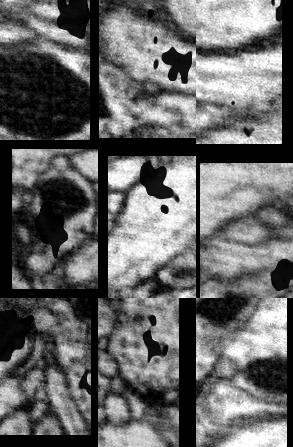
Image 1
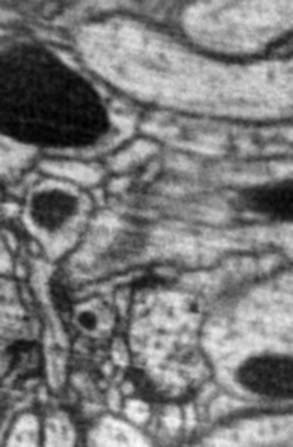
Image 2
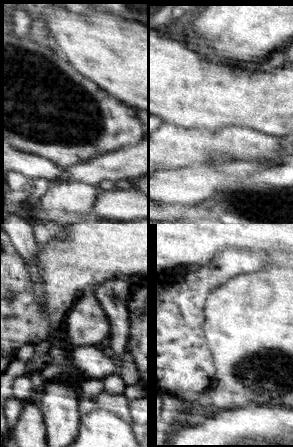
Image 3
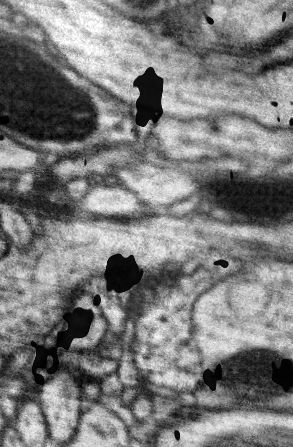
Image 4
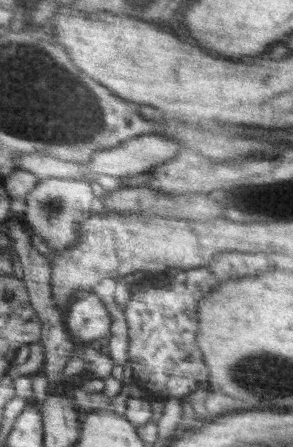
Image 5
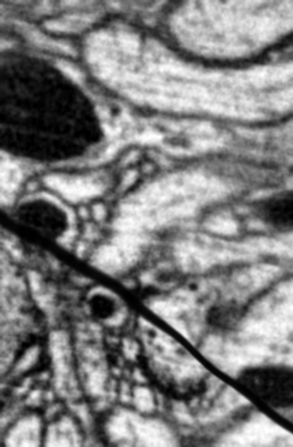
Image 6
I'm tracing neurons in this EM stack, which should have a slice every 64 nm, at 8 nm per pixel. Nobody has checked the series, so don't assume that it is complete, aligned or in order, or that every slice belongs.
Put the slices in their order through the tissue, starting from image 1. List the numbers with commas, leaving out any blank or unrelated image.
1, 6, 2, 5, 3, 4

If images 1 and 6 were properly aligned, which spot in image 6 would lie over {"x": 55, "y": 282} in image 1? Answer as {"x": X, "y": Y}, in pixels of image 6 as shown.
{"x": 52, "y": 280}

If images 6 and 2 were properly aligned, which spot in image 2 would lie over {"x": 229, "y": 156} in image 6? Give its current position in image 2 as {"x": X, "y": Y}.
{"x": 234, "y": 149}

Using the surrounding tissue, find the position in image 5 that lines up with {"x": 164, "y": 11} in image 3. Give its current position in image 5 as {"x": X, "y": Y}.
{"x": 161, "y": 5}

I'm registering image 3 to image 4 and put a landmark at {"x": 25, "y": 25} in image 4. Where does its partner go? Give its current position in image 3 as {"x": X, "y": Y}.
{"x": 29, "y": 29}

